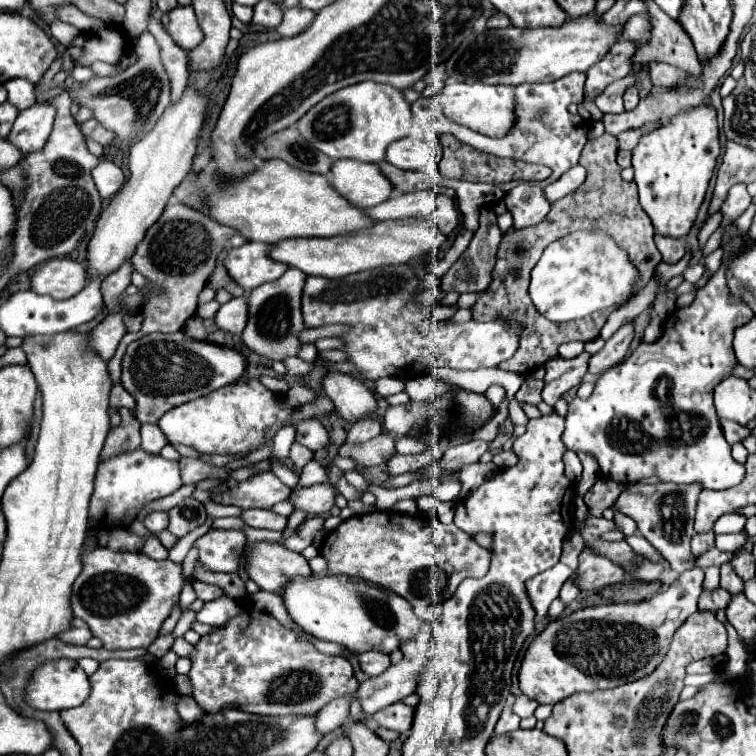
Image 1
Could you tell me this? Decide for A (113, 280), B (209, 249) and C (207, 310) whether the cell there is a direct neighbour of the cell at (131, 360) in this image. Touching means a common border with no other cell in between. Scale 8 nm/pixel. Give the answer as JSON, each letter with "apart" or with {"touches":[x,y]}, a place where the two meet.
{"A":"apart","B":{"touches":[137,340]},"C":"apart"}

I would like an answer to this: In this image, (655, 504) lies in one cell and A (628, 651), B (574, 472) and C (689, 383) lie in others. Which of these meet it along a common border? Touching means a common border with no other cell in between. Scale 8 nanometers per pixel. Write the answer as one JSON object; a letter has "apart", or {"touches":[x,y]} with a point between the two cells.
{"A":{"touches":[686,570]},"B":"apart","C":{"touches":[683,484]}}

